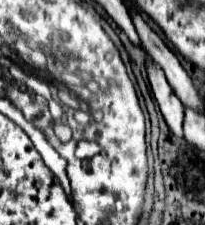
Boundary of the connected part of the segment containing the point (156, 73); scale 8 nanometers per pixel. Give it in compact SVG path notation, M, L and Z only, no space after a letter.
M150 65L148 67L148 79L152 85L152 93L158 101L158 107L162 111L162 117L168 125L168 129L172 131L172 135L182 137L182 123L184 123L184 105L182 101L174 95L174 91L170 89L162 69L158 65Z

